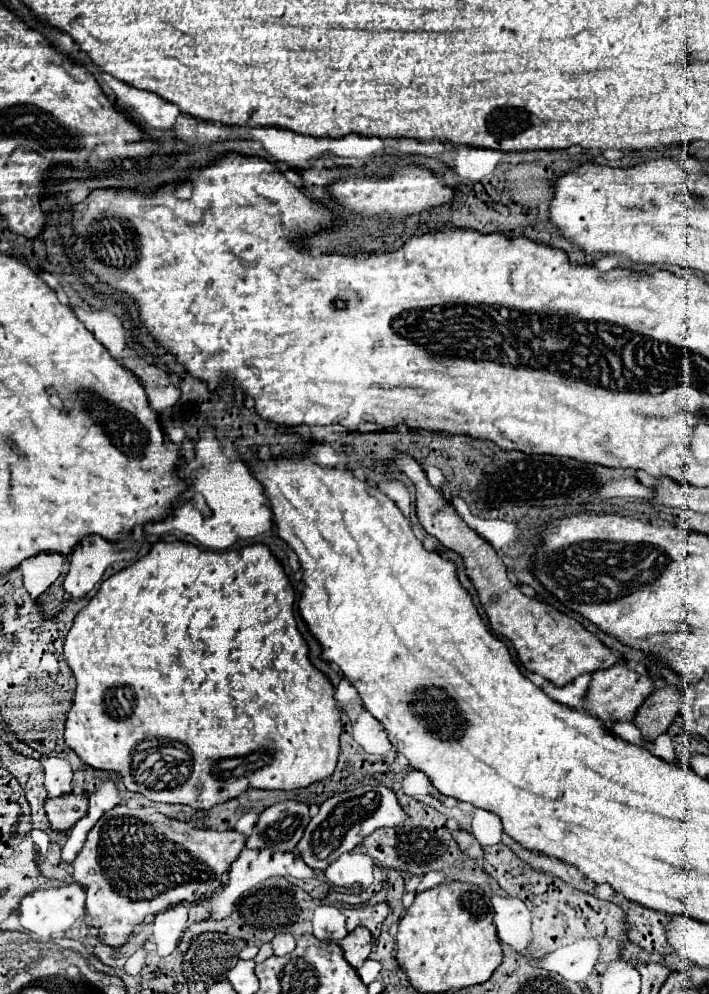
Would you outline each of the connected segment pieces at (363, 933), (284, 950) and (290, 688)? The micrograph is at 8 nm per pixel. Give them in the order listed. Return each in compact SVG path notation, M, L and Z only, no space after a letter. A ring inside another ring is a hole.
M357 927L345 939L339 941L339 947L343 949L343 955L349 961L349 965L355 967L355 969L359 969L363 965L363 961L371 953L373 937L371 937L371 933L365 927Z
M287 933L275 935L275 939L271 941L271 945L273 945L275 955L287 955L287 953L291 953L295 949L295 937L287 935Z
M183 541L155 543L145 557L101 583L97 595L89 601L85 609L77 613L75 623L65 639L65 661L69 663L77 679L75 701L65 721L65 743L89 767L121 773L129 791L141 793L151 801L183 803L195 809L211 809L213 805L239 797L249 787L267 791L289 791L309 787L311 783L329 777L335 771L339 755L339 735L343 731L341 711L335 703L335 689L331 681L317 667L313 667L307 657L309 649L301 633L297 631L297 623L293 617L293 601L295 595L283 573L283 567L277 563L277 559L265 545L249 545L239 555L239 549L209 551ZM147 739L153 741L153 745L143 747L143 741ZM173 743L181 743L187 749L167 751L167 747L173 747Z

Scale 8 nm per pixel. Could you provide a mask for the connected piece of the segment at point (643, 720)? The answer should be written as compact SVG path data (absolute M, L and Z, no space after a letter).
M663 687L657 693L651 693L633 717L633 723L641 731L641 739L655 741L661 733L665 733L675 719L681 703L683 693L679 687Z

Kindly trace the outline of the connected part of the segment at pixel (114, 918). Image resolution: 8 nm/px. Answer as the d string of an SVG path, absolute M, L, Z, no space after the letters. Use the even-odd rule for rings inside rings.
M117 805L107 811L89 831L83 849L73 861L73 879L87 893L85 911L93 927L97 929L101 943L109 947L121 947L135 933L135 925L143 923L147 917L155 917L157 913L183 901L195 903L207 893L219 889L223 885L221 877L229 873L233 861L239 857L243 847L245 835L237 831L199 829L191 823L169 819L165 815L157 815L153 821L143 821L135 817L133 809L129 809L127 805Z

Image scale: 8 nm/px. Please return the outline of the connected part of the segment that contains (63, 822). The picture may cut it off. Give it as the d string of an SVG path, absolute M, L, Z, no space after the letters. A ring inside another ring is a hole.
M71 793L71 795L61 795L45 801L45 813L49 817L53 831L71 829L87 813L87 803L83 805L83 809L79 809L79 803L75 803L77 799L79 795Z

